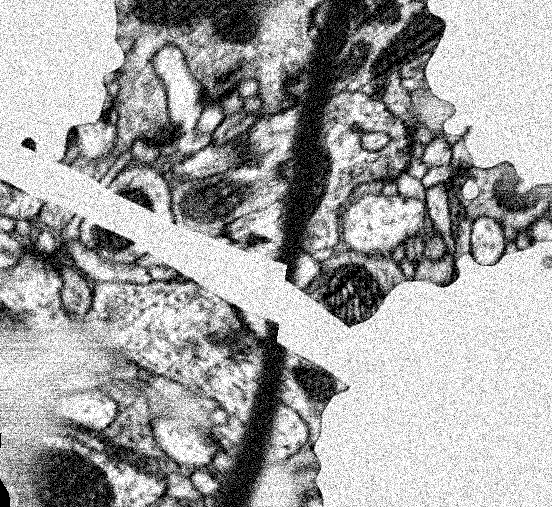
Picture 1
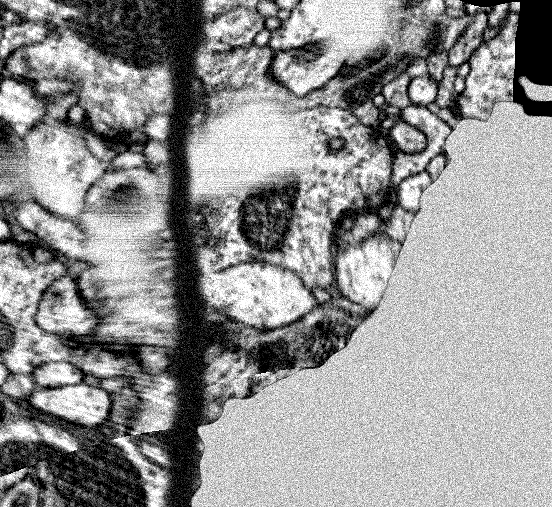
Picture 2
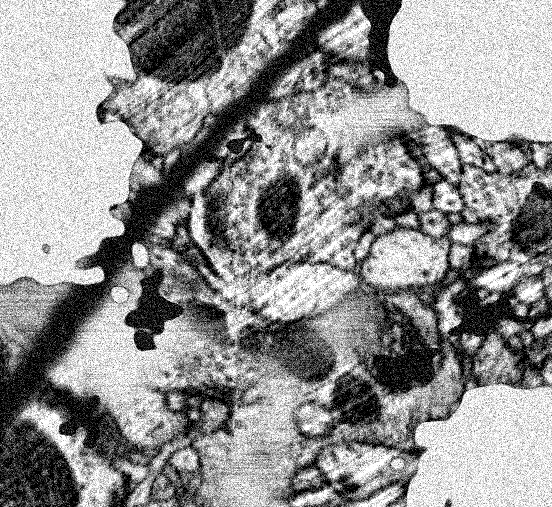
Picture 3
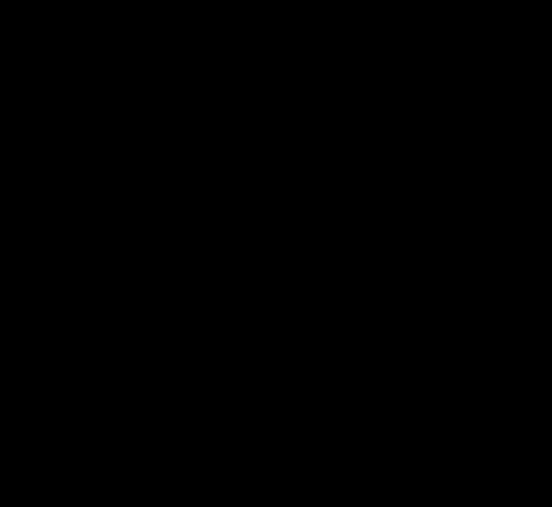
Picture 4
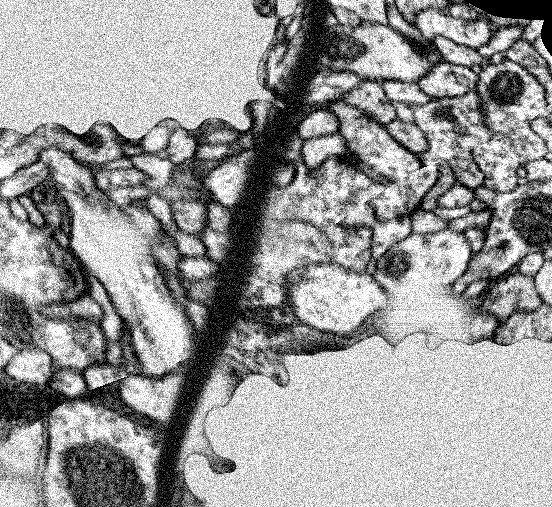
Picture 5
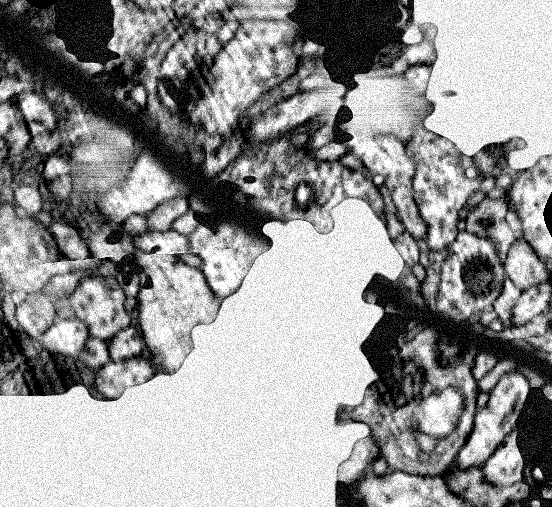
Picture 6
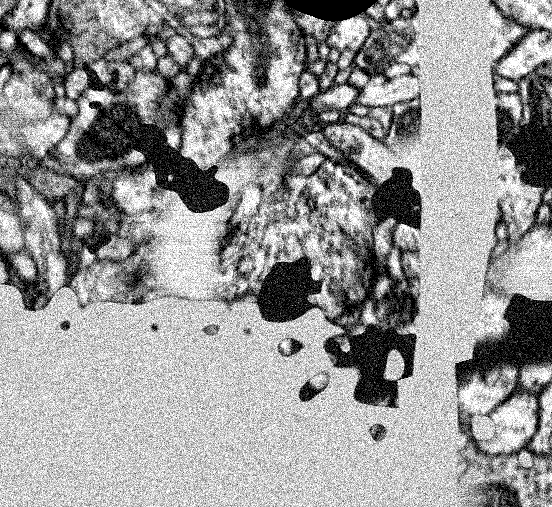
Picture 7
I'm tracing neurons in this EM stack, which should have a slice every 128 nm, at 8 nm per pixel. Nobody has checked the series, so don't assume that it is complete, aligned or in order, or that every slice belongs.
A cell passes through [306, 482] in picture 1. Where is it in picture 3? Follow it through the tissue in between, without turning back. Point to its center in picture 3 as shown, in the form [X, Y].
[308, 480]

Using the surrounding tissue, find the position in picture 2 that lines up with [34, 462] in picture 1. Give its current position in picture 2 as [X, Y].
[7, 460]

